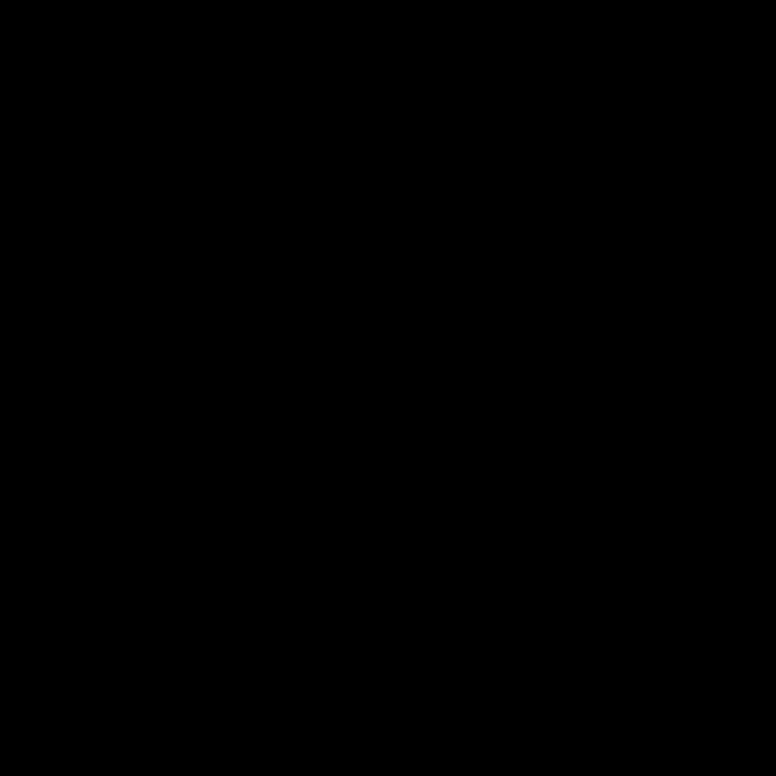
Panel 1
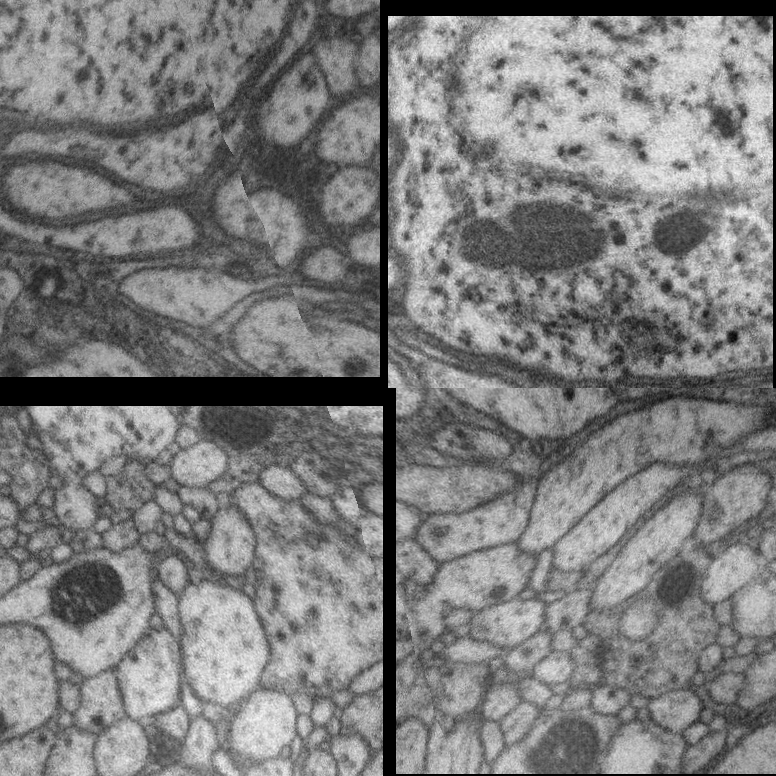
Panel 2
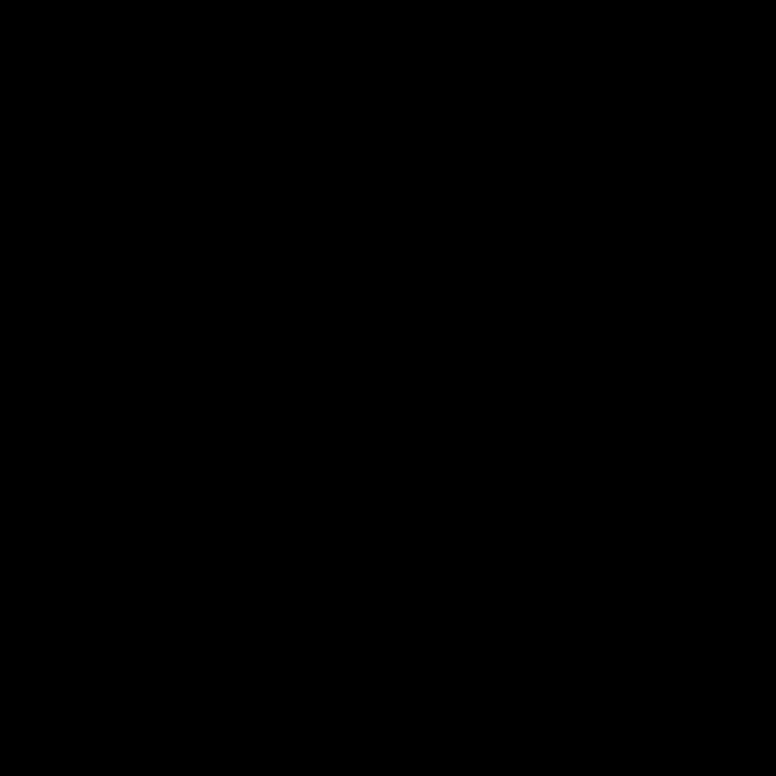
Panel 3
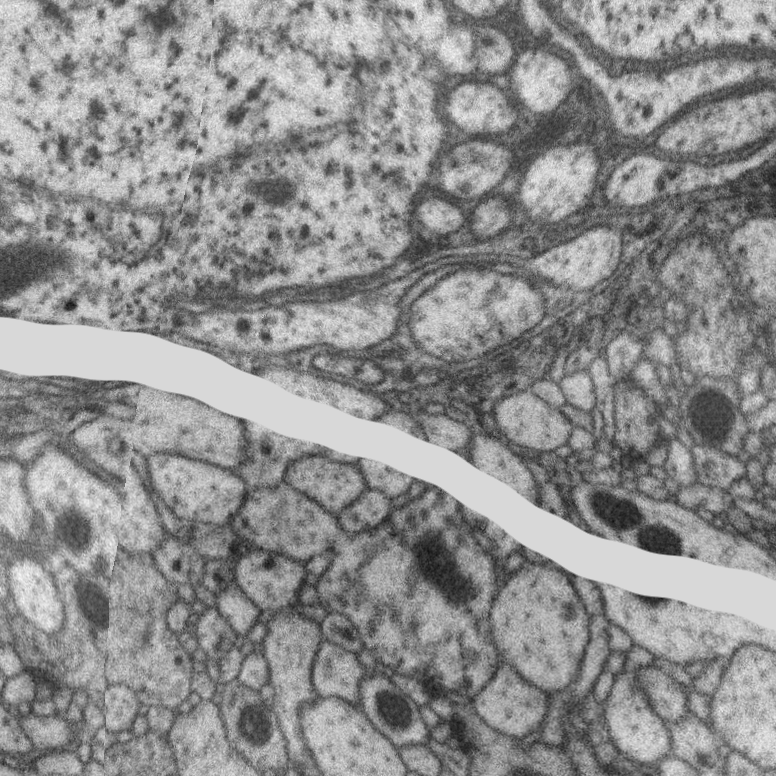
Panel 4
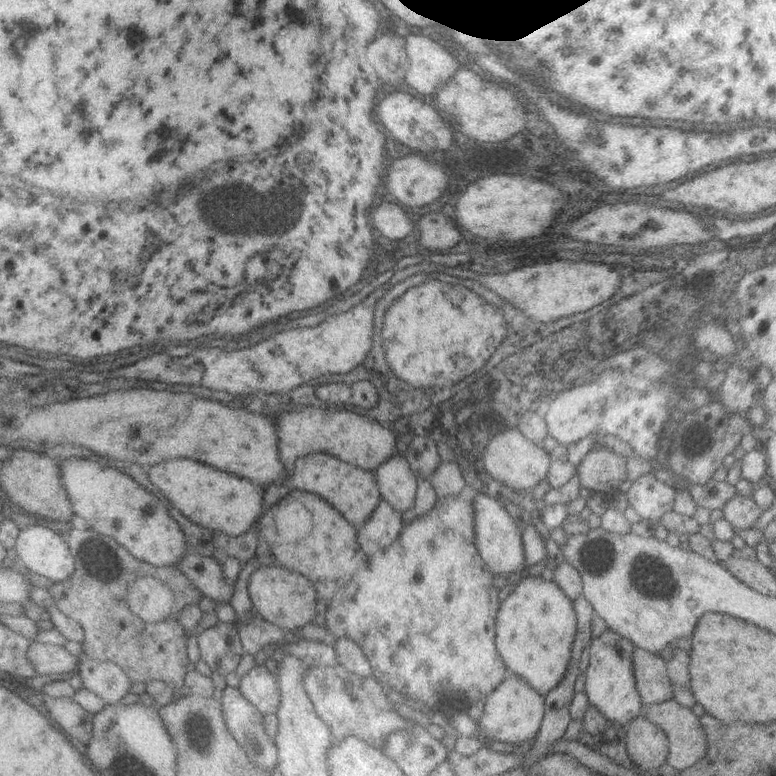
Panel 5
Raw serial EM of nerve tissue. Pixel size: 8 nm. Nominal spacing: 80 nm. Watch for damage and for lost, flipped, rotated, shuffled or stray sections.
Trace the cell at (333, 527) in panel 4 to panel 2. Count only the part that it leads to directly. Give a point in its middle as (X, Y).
(491, 577)

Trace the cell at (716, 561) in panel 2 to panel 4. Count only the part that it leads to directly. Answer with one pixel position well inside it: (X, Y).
(33, 593)

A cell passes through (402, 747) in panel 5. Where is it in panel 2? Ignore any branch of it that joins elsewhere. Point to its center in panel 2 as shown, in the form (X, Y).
(351, 754)

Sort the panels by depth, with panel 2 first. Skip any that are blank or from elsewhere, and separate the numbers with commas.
2, 5, 4

